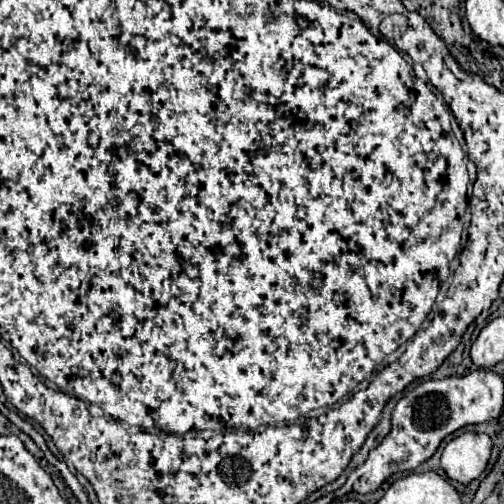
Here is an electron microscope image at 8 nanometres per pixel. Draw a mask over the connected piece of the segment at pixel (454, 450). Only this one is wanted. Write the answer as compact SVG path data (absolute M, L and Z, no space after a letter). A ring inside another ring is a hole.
M464 432L450 440L442 452L442 468L450 480L468 484L476 480L492 452L492 440L482 432Z

